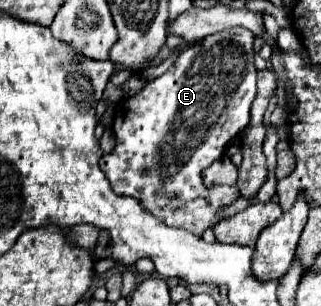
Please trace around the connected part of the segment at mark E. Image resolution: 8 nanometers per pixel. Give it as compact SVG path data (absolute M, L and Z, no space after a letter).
M245 27L217 31L185 49L161 77L147 81L141 91L117 103L113 121L115 149L99 161L101 171L117 195L131 195L139 199L149 213L167 225L191 231L197 237L201 237L207 227L213 227L219 221L217 211L223 205L231 205L240 196L240 191L237 185L205 187L201 171L213 161L221 159L229 141L249 125L249 109L257 93L253 41L255 35Z

